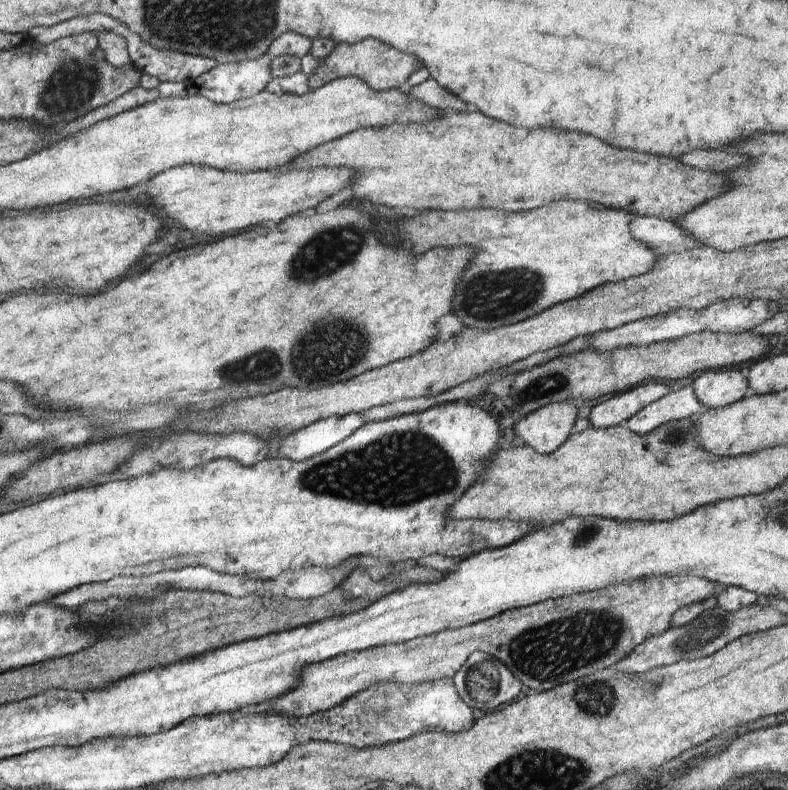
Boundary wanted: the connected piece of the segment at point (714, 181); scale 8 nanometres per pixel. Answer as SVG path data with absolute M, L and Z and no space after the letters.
M478 110L471 113L444 112L442 116L424 124L394 123L360 129L298 156L285 169L308 170L320 166L354 168L356 178L352 184L352 197L358 200L368 198L372 204L414 210L497 208L518 212L568 200L588 201L634 215L658 217L678 223L684 214L712 198L722 196L730 188L730 182L722 173L704 172L670 157L620 150L580 132L566 132L560 128L524 130L488 117Z

